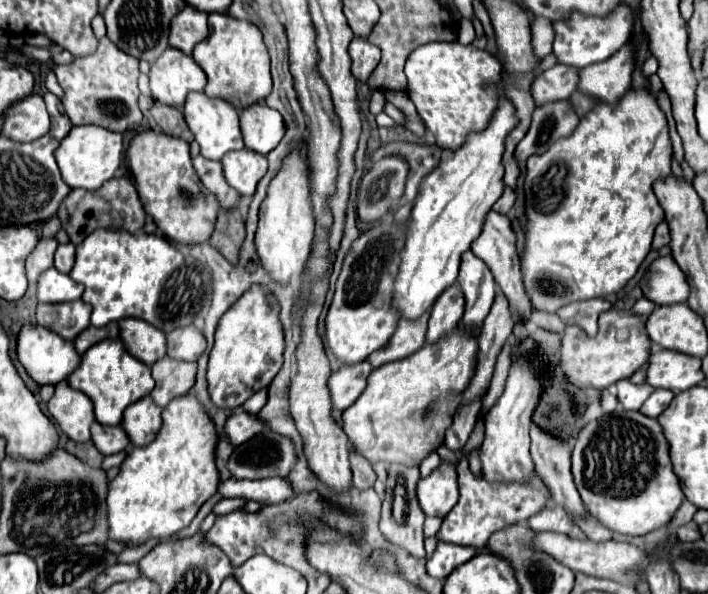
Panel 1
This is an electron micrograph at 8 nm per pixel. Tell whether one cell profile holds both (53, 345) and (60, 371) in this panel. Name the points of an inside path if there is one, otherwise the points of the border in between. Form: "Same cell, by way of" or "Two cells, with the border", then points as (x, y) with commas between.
Same cell, by way of (57, 358)

